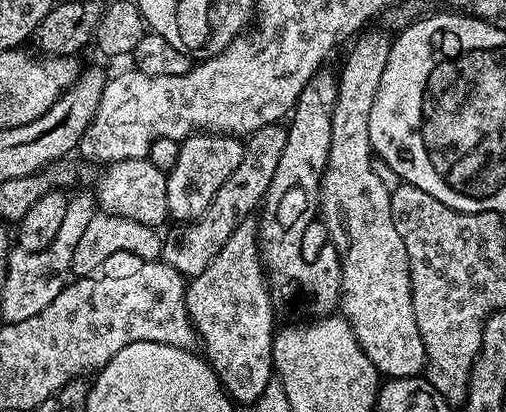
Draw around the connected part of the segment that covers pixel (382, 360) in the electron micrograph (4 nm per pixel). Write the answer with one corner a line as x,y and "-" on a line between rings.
362,32
352,42
353,50
350,51
345,66
339,69
337,103
331,125
331,155
325,168
325,178
321,181
323,217
325,213
326,219
335,228
341,229
346,243
349,244
345,253
343,249
341,263
340,316
348,321
351,331
355,331
359,347
363,347
367,359
371,359
382,378
416,377
425,367
425,348
419,335
419,323
415,323
407,247
403,247
403,239
399,239
399,231
395,231
395,219
391,219
390,186
385,186
384,179
373,170
375,154
369,134
371,107
375,107
379,79
383,79
383,71
387,67
391,37
388,37
388,32
369,32

